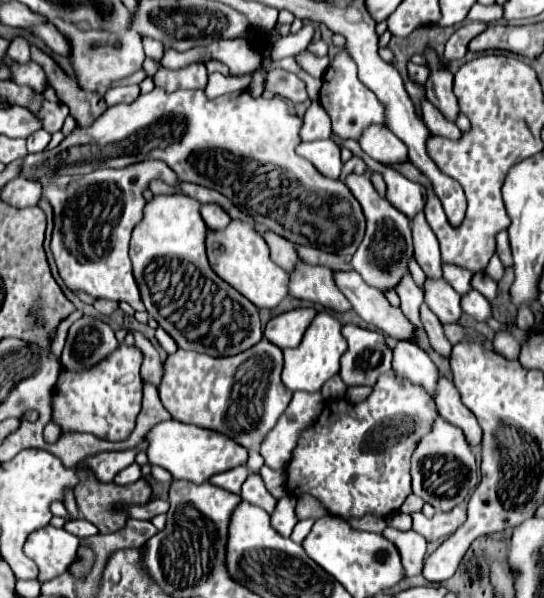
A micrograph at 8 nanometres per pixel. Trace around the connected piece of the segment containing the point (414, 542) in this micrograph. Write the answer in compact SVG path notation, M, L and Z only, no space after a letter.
M387 527L383 533L385 533L385 539L395 543L397 551L401 551L401 563L405 567L405 577L419 575L423 569L427 541L415 531L399 531L393 527Z

